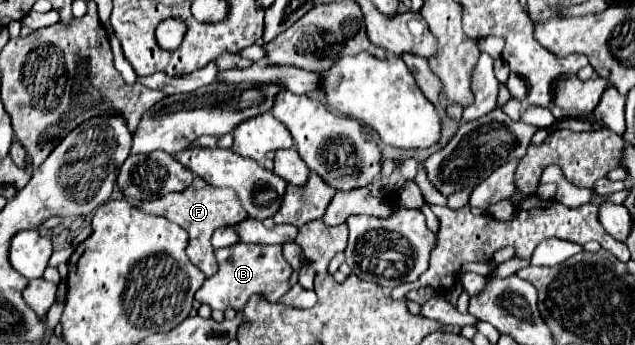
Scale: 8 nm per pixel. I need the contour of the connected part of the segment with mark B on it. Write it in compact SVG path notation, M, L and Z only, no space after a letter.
M238 243L232 247L224 247L216 251L218 273L208 277L202 289L196 291L196 299L200 303L210 305L212 309L226 309L232 305L236 311L248 303L252 295L264 295L268 301L278 301L290 289L292 267L282 255L282 245L246 245Z

